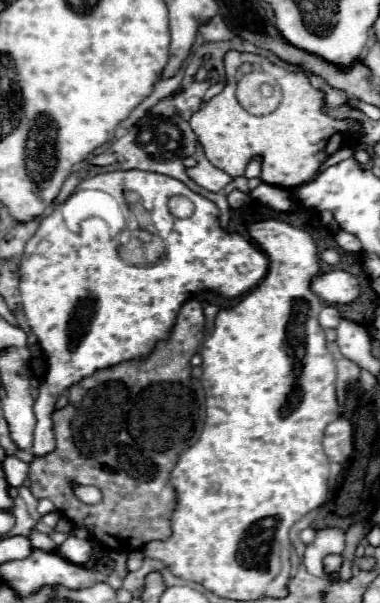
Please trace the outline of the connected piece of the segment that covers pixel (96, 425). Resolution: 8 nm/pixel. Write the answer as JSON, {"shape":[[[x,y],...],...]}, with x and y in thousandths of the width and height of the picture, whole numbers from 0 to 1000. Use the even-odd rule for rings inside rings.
{"shape":[[[497,496],[497,502],[487,502],[471,516],[471,526],[461,532],[461,542],[450,549],[450,559],[439,566],[424,566],[408,582],[382,595],[382,599],[329,599],[329,602],[313,602],[303,609],[287,609],[287,612],[266,612],[255,619],[245,619],[239,625],[208,632],[203,638],[192,638],[182,645],[182,672],[161,682],[145,682],[139,685],[139,711],[145,711],[145,725],[150,725],[150,745],[103,761],[92,758],[87,768],[76,771],[76,794],[82,794],[82,818],[97,824],[97,828],[134,828],[139,837],[150,841],[150,847],[176,857],[192,871],[203,874],[229,874],[239,891],[276,900],[282,907],[292,910],[308,910],[308,914],[324,914],[324,917],[345,917],[345,914],[366,914],[376,904],[387,904],[392,897],[408,897],[408,894],[445,894],[450,891],[450,851],[461,847],[461,837],[466,837],[466,818],[461,818],[461,808],[445,801],[445,781],[461,774],[471,755],[482,751],[487,741],[497,741],[497,728],[508,725],[508,715],[513,715],[513,682],[518,682],[518,668],[513,668],[513,658],[508,658],[508,645],[503,645],[503,592],[529,579],[534,566],[545,559],[545,539],[539,539],[539,519],[534,519],[534,509],[524,499],[513,496]],[[187,798],[203,798],[203,801],[218,801],[218,804],[250,804],[266,811],[271,818],[271,831],[255,834],[255,837],[224,837],[213,834],[182,801]]]}

